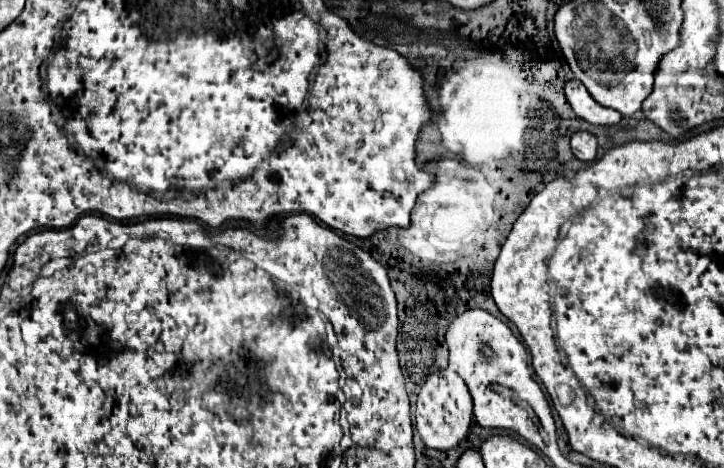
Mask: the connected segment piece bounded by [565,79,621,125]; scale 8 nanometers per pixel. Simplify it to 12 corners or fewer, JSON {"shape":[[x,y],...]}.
{"shape":[[579,79],[565,81],[573,111],[593,125],[617,125],[619,111],[599,105]]}

